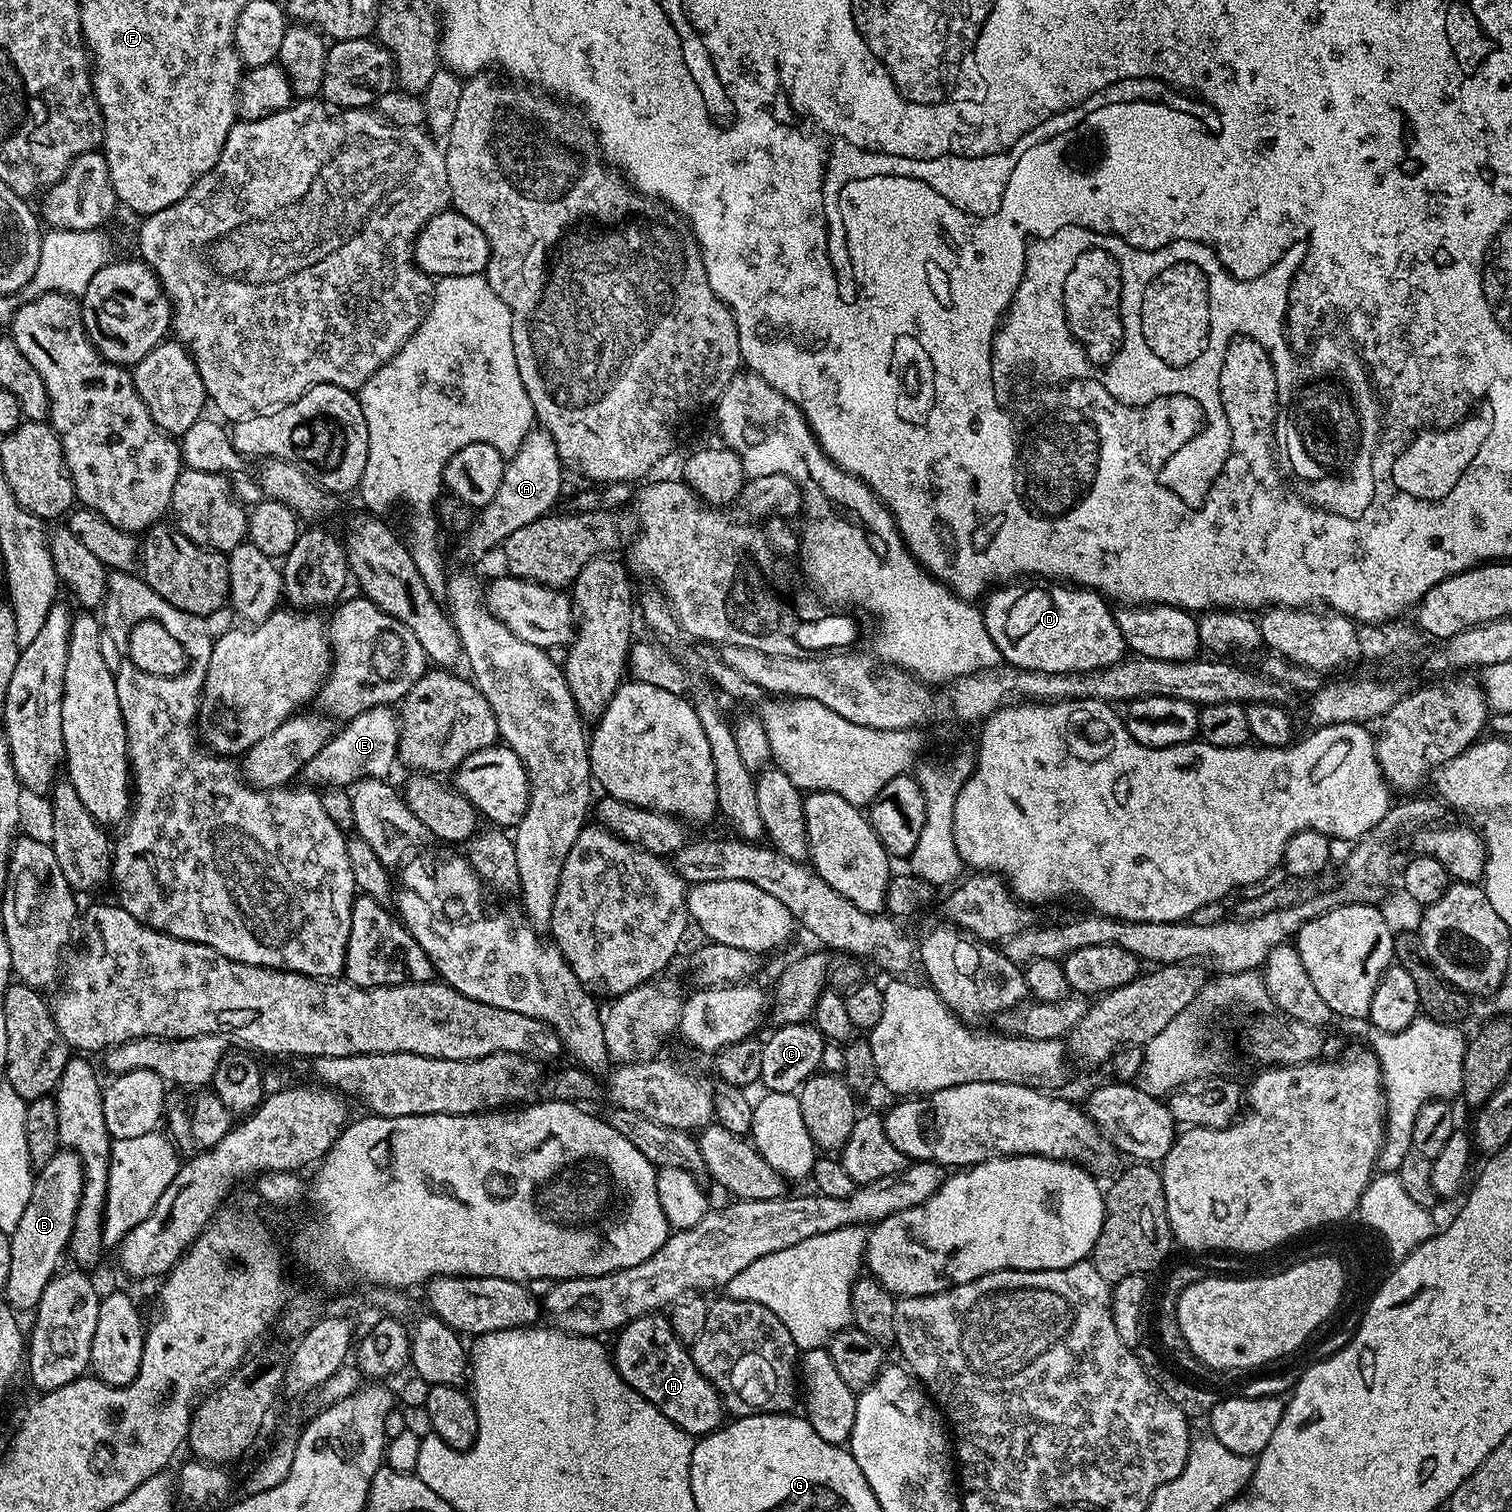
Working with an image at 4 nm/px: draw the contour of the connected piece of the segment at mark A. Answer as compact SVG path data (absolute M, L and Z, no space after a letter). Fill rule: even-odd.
M543 430L529 432L524 445L505 463L498 494L494 494L491 502L475 513L476 521L469 526L468 533L464 536L465 554L484 556L491 548L499 549L505 538L514 534L514 530L549 515L555 509L552 507L560 496L563 471L565 469L562 467L556 443L552 441L550 434Z

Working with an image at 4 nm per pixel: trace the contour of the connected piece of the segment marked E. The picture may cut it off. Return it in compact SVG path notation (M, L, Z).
M391 707L371 708L347 721L344 728L335 733L332 739L322 746L322 750L306 762L303 783L308 786L327 786L328 788L347 789L368 776L387 777L388 771L398 764L400 746L400 722Z

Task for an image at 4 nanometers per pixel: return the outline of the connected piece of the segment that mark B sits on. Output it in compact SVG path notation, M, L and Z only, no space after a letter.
M67 1150L56 1152L50 1162L47 1162L46 1166L42 1166L40 1171L35 1173L30 1202L26 1202L26 1211L22 1214L18 1226L10 1234L10 1270L2 1289L3 1299L7 1300L8 1305L17 1313L31 1313L42 1298L42 1290L46 1290L52 1277L57 1275L58 1269L61 1267L61 1265L59 1266L60 1255L62 1257L65 1255L68 1238L72 1233L72 1219L78 1208L83 1184L84 1168L81 1167L76 1154Z

